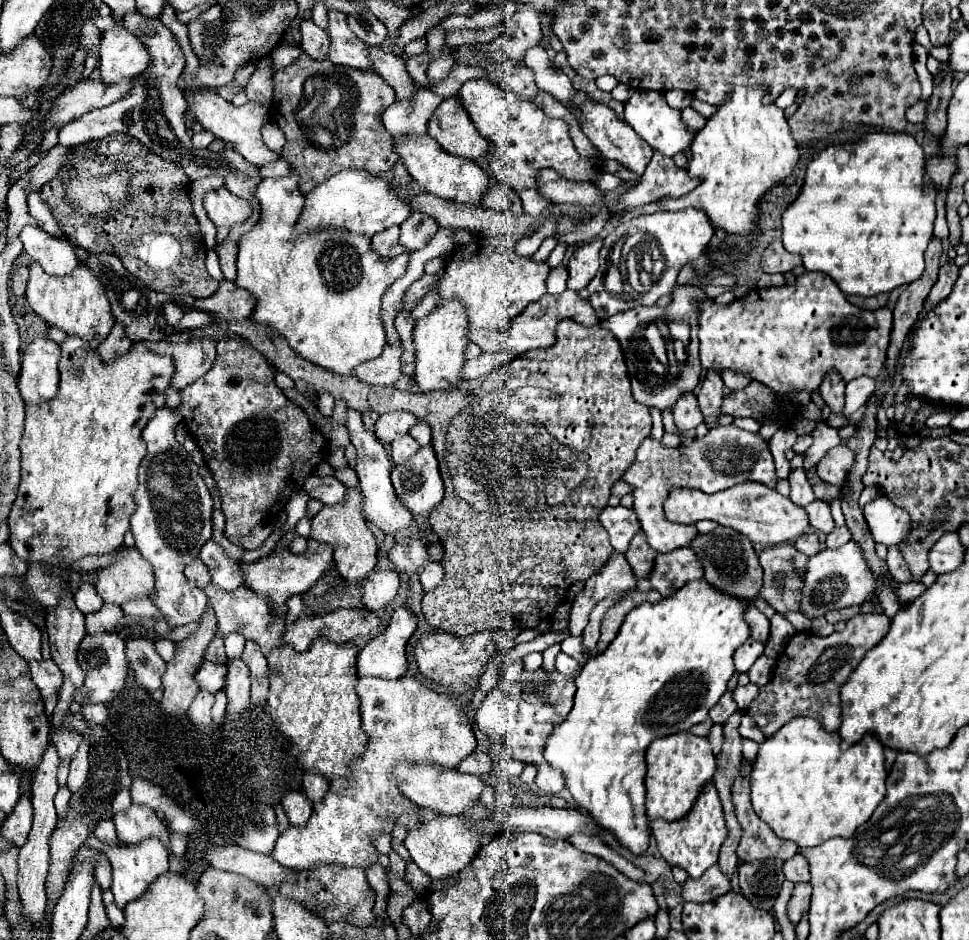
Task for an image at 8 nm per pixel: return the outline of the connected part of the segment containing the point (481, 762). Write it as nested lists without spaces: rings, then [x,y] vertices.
[[[472,752],[468,758],[464,758],[464,762],[460,762],[460,766],[456,768],[458,772],[464,772],[464,774],[474,774],[474,776],[482,776],[482,774],[488,774],[492,770],[492,760],[486,752]]]

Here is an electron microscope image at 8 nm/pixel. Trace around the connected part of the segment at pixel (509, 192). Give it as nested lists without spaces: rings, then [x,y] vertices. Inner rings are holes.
[[[494,184],[488,194],[482,200],[484,208],[490,210],[510,210],[512,214],[522,214],[522,200],[516,194],[516,190],[512,190],[512,186],[504,186],[504,184]]]

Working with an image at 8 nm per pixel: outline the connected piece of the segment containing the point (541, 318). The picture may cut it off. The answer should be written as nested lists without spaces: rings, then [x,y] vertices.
[[[566,290],[558,296],[554,294],[544,294],[544,298],[540,298],[540,302],[532,302],[532,306],[526,306],[524,314],[516,316],[512,330],[510,332],[492,332],[492,330],[472,330],[468,332],[470,342],[478,344],[484,352],[514,352],[514,354],[524,354],[532,348],[546,348],[554,344],[554,332],[556,332],[556,324],[560,320],[572,318],[576,322],[580,322],[582,326],[596,326],[598,318],[590,306],[588,300],[582,300],[574,290]]]

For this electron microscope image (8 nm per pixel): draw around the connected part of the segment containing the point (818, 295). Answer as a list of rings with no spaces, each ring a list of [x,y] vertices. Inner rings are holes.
[[[804,272],[794,284],[756,288],[746,296],[734,300],[728,306],[720,306],[714,300],[700,304],[698,316],[698,338],[700,338],[700,360],[704,370],[734,370],[752,376],[752,380],[762,382],[774,392],[814,392],[820,388],[824,376],[834,368],[844,382],[860,376],[876,378],[886,360],[886,348],[892,330],[892,310],[880,308],[874,312],[854,308],[836,282],[822,272]]]

